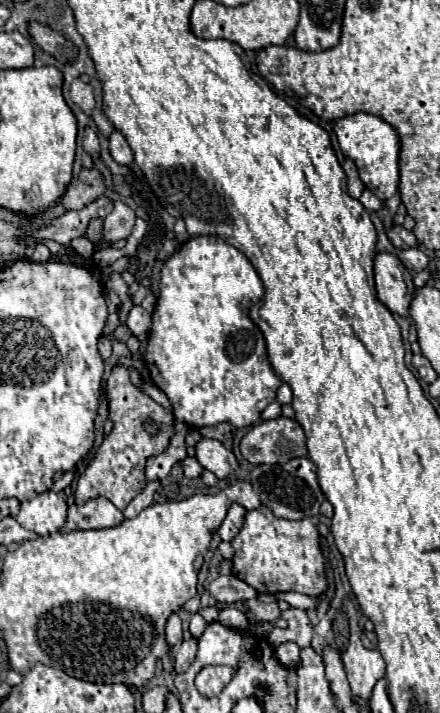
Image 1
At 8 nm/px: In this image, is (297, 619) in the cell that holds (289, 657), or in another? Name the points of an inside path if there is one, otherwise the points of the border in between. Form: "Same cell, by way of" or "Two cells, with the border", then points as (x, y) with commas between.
Two cells, with the border (275, 651), (276, 648), (278, 648), (278, 646), (281, 646), (286, 642), (293, 642), (293, 644), (297, 644), (297, 646), (299, 646), (301, 650)

